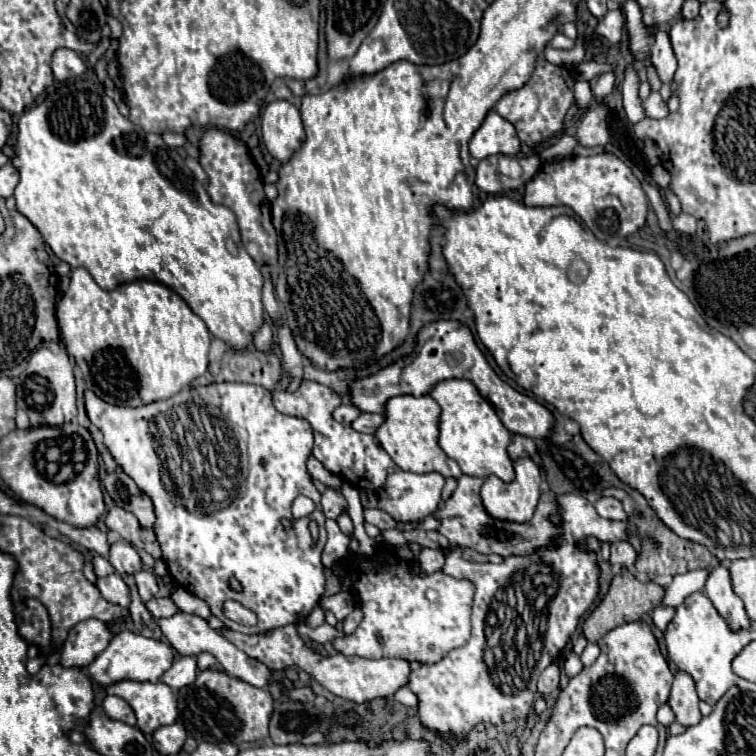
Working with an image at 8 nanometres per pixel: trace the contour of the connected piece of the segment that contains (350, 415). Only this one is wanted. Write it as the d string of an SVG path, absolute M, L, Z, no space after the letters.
M344 402L342 406L338 406L338 408L334 410L334 418L336 418L338 422L344 422L344 424L350 424L358 414L360 414L360 410L354 408L354 406L348 404L348 402Z

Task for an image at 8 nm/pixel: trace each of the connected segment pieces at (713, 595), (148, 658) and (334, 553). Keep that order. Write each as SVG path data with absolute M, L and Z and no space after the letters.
M718 564L710 570L706 580L706 594L732 628L750 626L750 618L746 616L742 600L732 590L732 578L724 564Z
M124 630L124 632L118 632L112 638L112 642L108 644L108 648L94 658L94 662L88 666L88 672L102 686L108 686L118 680L158 682L162 678L162 674L172 666L172 660L174 660L174 650L170 644L166 644L162 640L146 638L138 632Z
M327 519L325 522L327 542L322 552L322 562L326 568L334 564L334 560L340 560L348 552L350 538L343 534L335 520Z

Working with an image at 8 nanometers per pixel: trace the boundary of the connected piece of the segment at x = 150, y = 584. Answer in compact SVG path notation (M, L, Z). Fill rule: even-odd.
M158 560L152 572L142 570L134 575L137 590L143 602L148 602L158 592L158 576L164 574L164 568L166 568L166 564L162 560Z

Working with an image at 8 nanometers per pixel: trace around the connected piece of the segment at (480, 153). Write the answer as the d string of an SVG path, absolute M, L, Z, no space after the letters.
M490 110L482 126L474 132L470 140L470 156L484 160L494 154L514 156L520 152L520 140L514 126L502 118L496 110Z

